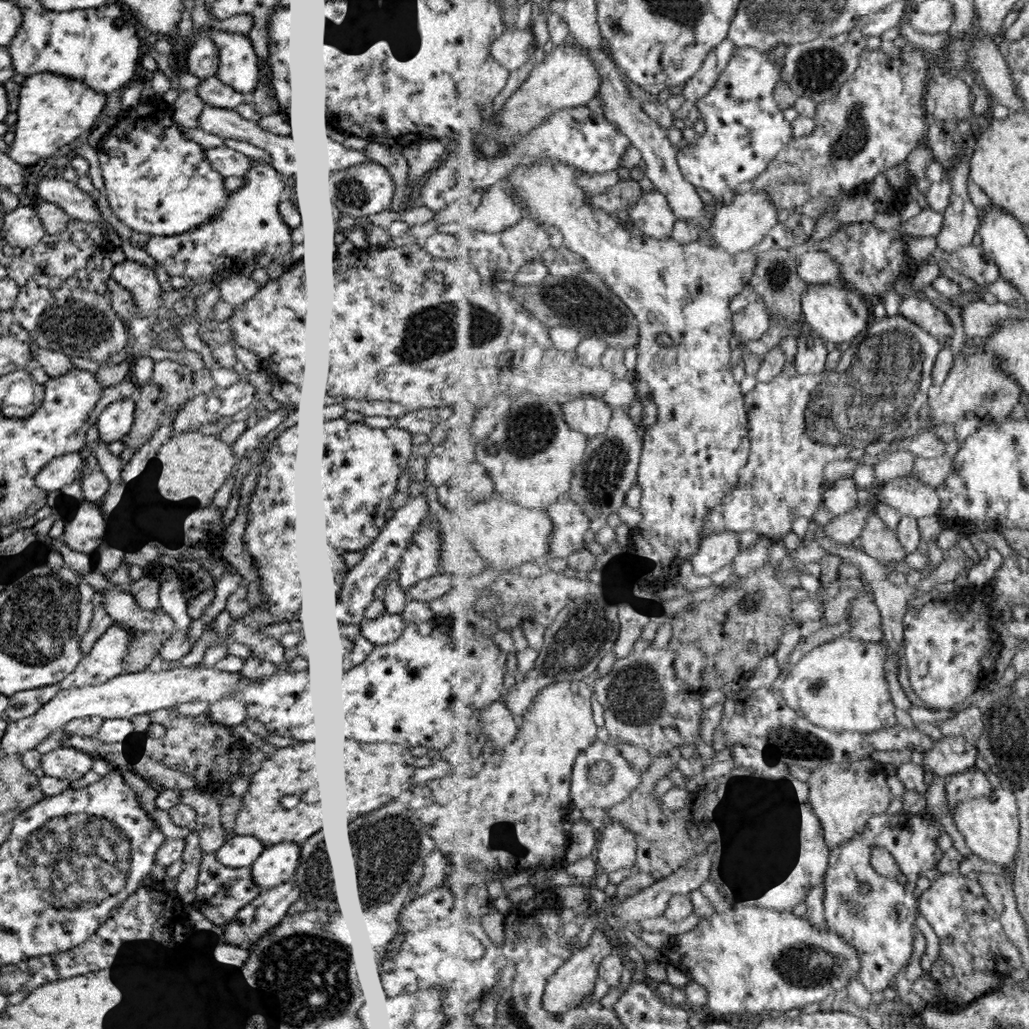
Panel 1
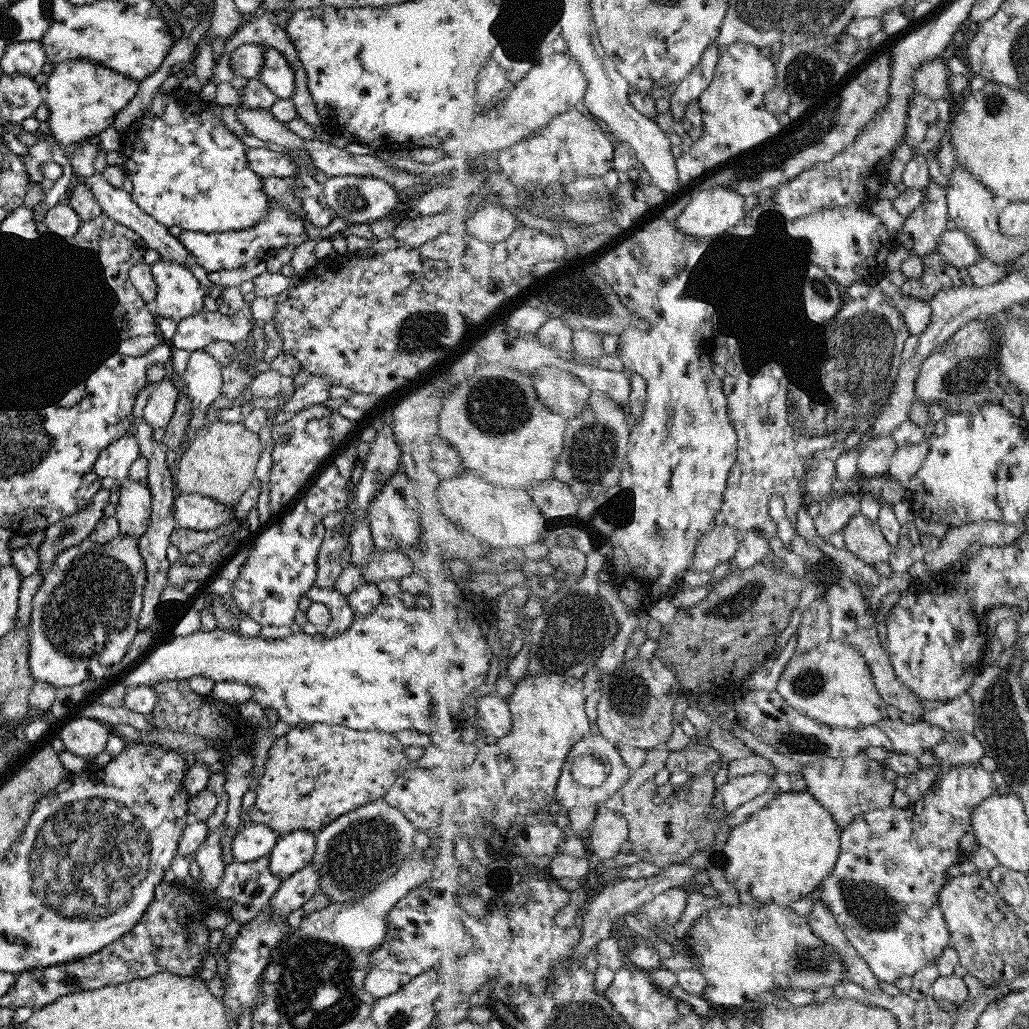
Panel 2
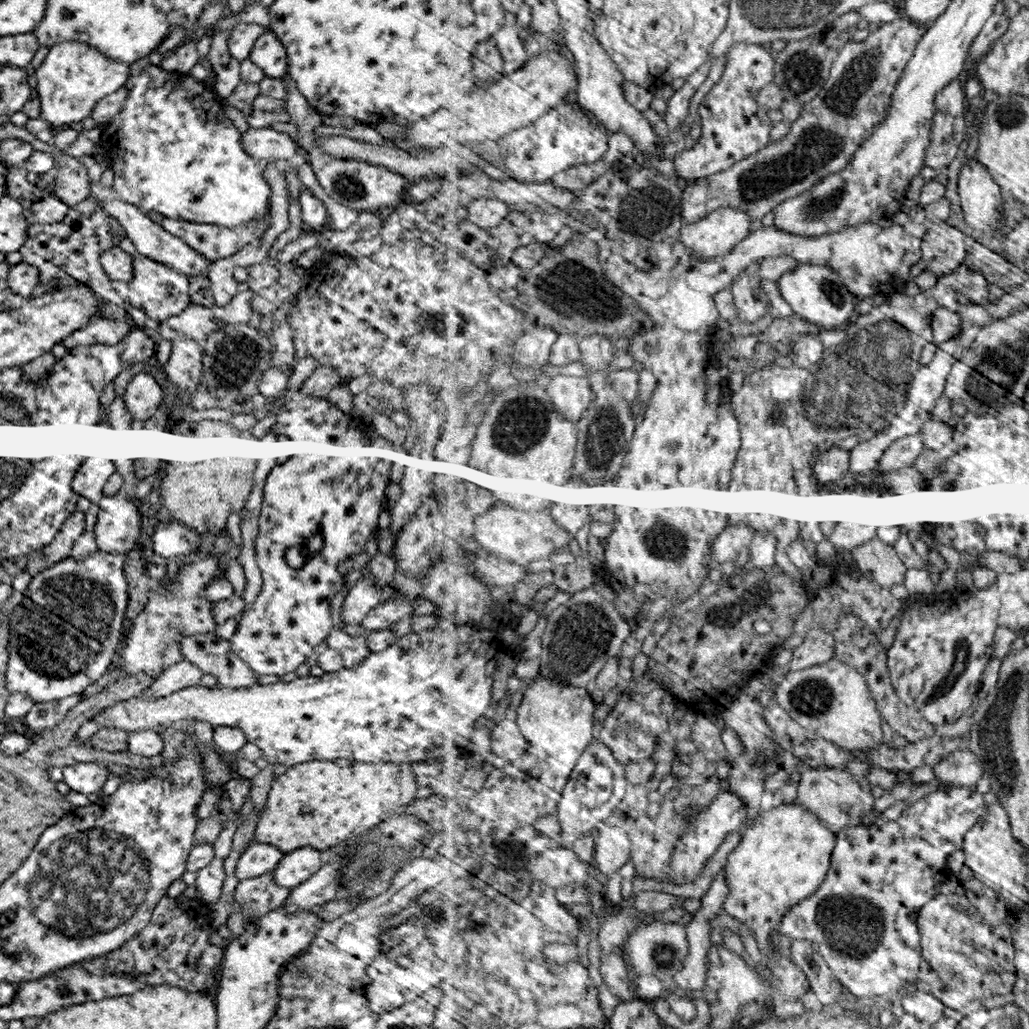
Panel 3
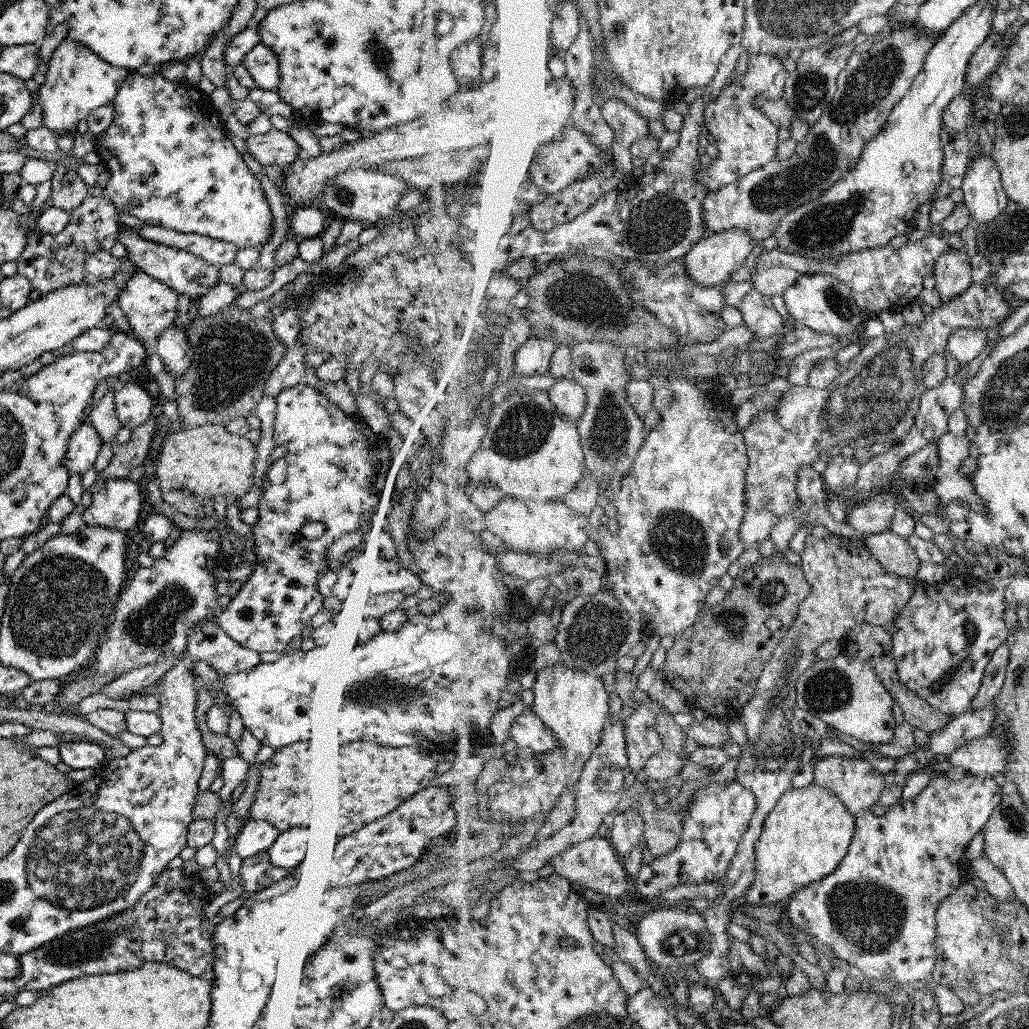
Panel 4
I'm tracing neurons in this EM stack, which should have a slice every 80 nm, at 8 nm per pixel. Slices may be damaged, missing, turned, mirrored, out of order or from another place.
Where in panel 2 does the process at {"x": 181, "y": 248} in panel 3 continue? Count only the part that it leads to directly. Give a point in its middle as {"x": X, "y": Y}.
{"x": 114, "y": 202}

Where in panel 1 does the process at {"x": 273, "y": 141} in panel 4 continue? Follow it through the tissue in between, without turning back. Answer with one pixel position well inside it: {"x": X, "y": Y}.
{"x": 228, "y": 163}

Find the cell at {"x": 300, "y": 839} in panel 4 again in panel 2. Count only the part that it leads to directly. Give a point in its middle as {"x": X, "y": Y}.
{"x": 289, "y": 854}

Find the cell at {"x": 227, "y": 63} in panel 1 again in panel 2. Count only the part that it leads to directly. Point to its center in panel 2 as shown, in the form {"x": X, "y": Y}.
{"x": 276, "y": 75}

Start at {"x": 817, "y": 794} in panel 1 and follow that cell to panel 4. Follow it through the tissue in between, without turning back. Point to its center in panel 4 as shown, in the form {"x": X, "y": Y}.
{"x": 857, "y": 783}

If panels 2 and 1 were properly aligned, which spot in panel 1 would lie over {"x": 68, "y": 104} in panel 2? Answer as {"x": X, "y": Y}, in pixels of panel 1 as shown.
{"x": 43, "y": 109}

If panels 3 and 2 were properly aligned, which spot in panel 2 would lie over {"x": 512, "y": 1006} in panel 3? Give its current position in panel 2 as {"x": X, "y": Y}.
{"x": 511, "y": 984}

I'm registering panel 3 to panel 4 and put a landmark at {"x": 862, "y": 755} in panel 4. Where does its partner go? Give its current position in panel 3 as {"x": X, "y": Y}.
{"x": 851, "y": 765}

